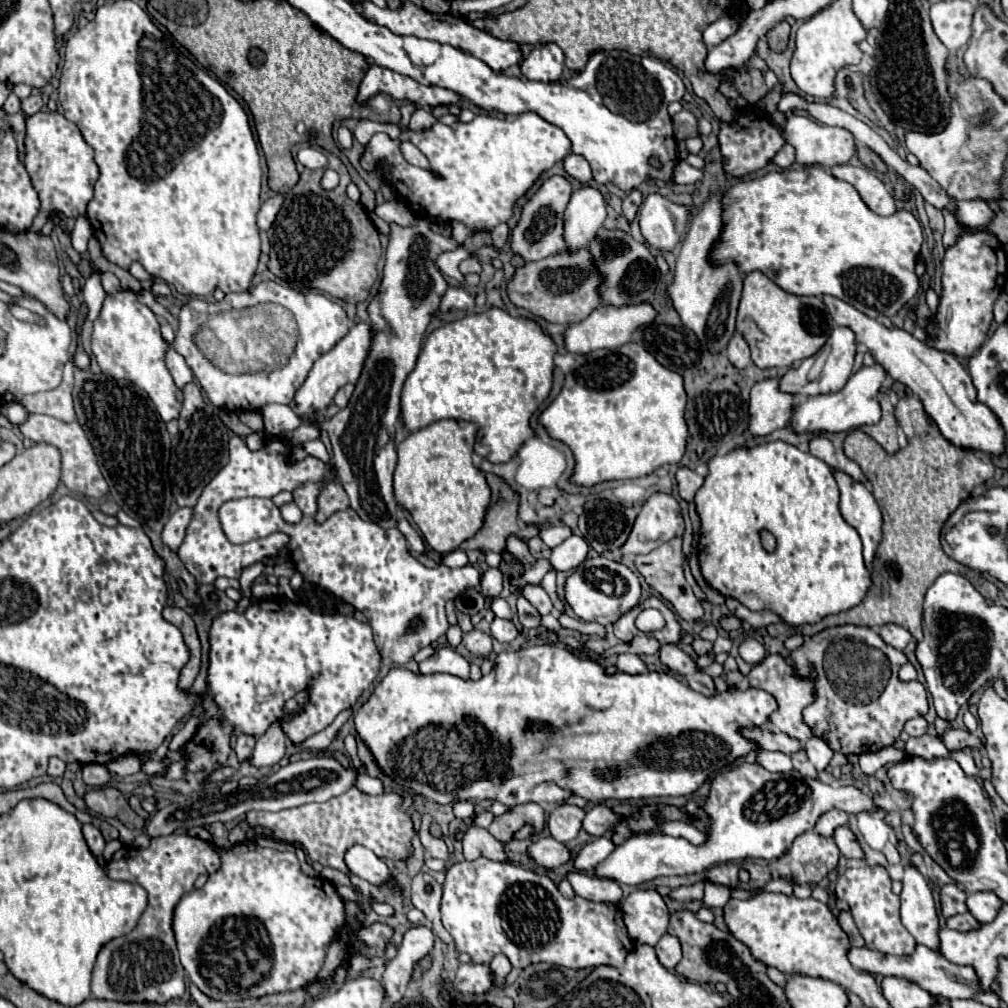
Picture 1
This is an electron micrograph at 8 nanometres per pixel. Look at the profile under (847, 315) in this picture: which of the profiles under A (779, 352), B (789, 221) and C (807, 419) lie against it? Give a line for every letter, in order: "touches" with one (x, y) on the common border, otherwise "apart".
A: touches (828, 311)
B: touches (852, 306)
C: touches (882, 367)

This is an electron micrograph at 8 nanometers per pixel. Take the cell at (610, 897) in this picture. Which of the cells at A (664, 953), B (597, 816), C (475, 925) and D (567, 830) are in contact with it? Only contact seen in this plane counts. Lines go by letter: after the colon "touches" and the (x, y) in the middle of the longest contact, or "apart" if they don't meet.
A: apart
B: apart
C: touches (596, 901)
D: apart

